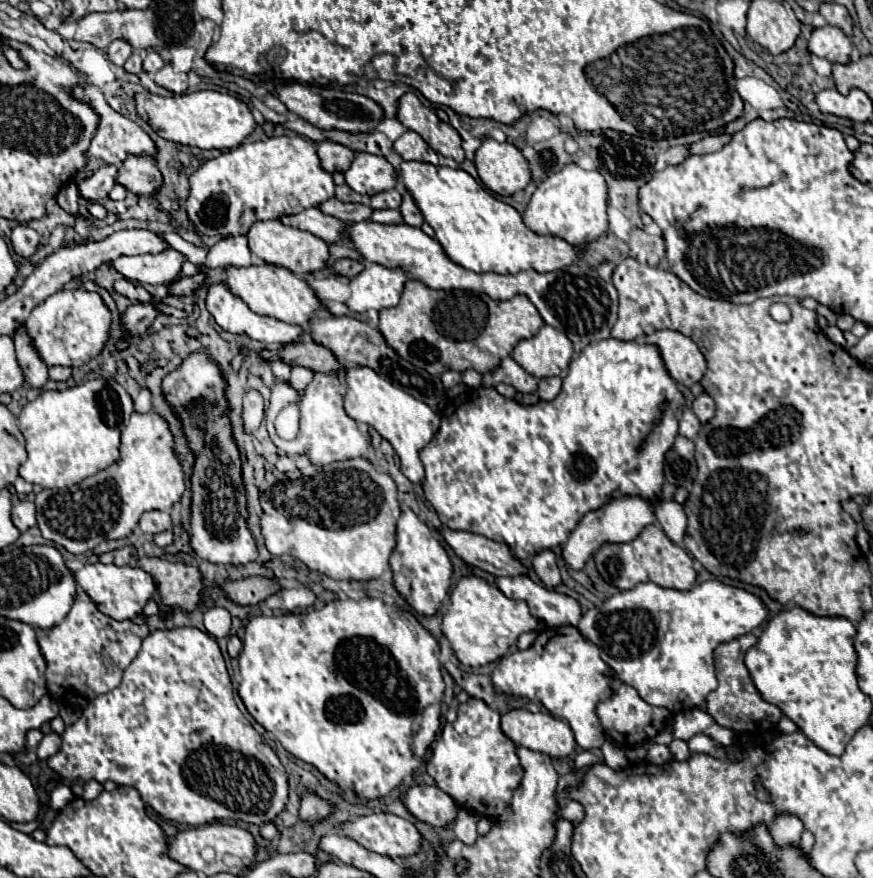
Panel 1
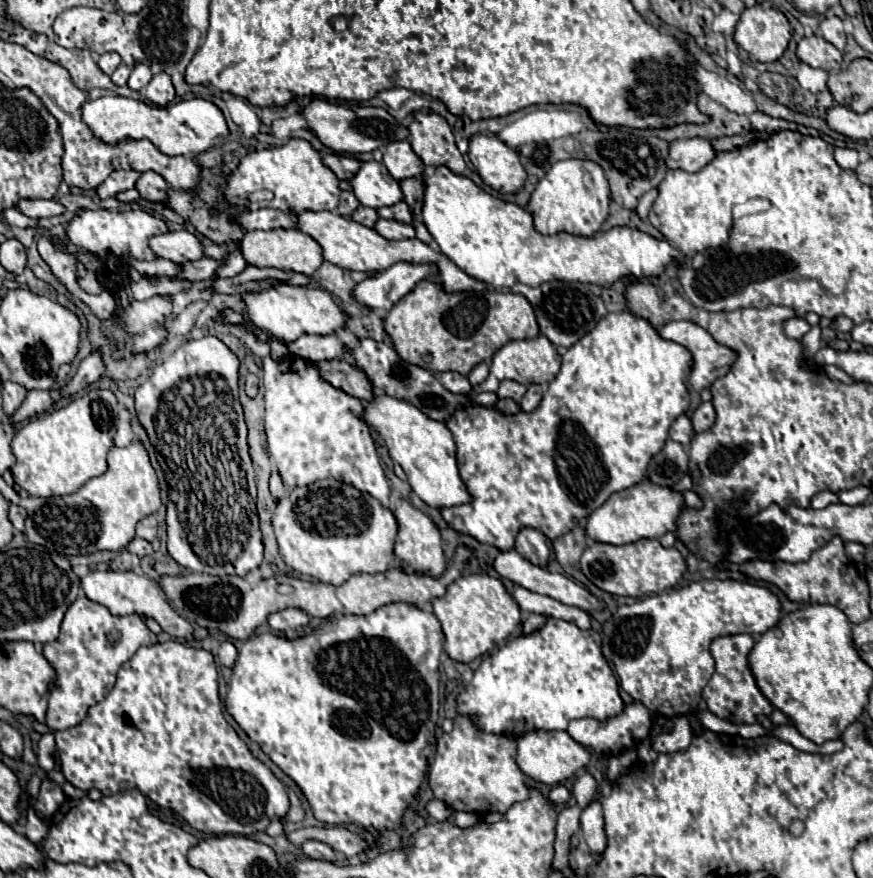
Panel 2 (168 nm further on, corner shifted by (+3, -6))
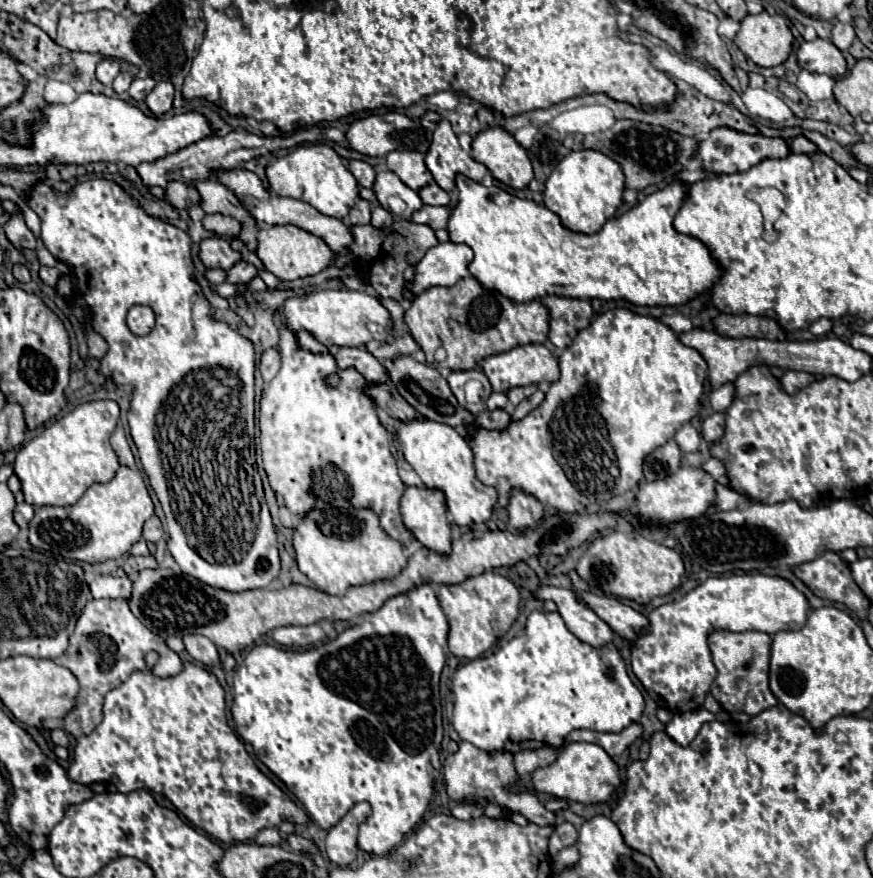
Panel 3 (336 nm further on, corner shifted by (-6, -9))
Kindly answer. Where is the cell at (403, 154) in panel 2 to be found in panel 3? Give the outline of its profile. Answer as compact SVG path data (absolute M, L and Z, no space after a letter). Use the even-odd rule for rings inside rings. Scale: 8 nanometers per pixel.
M391 151L387 155L387 169L393 171L413 191L419 191L433 181L419 151Z

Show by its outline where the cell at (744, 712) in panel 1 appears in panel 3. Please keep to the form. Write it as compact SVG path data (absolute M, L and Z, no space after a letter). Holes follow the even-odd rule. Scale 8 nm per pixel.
M715 629L709 633L709 649L713 655L713 665L717 667L715 681L711 683L711 693L729 713L757 715L763 709L775 707L777 699L769 689L769 653L771 637L761 631L733 633L725 629Z

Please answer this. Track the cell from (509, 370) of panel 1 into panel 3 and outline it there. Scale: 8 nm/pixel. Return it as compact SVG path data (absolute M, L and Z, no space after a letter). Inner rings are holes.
M527 385L527 387L513 387L507 391L507 397L511 401L511 405L517 405L519 401L523 401L525 397L533 395L537 391L537 385Z

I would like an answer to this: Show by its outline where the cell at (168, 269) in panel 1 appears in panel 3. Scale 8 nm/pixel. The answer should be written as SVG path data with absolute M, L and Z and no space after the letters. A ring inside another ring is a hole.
M241 261L227 271L229 283L249 283L253 277L257 277L257 267L247 261Z

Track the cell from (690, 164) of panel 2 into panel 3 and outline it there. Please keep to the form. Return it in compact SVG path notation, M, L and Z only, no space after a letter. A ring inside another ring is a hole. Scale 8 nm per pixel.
M727 127L713 129L713 133L707 139L703 139L699 143L699 149L697 149L697 155L703 159L705 169L713 171L717 175L721 175L721 173L729 173L729 175L731 173L741 173L741 171L751 169L753 165L759 165L765 159L783 159L789 153L791 153L789 143L785 139L769 139L769 137L763 137L759 133L755 133L755 135L739 133L739 131L727 129Z

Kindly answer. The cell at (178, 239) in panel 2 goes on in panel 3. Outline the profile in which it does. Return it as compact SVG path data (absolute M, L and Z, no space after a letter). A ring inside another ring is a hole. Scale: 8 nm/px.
M209 237L201 243L201 251L199 257L203 261L205 267L213 269L213 267L221 267L221 269L231 269L231 265L241 261L241 253L235 251L231 247L229 241L221 239L221 237Z

